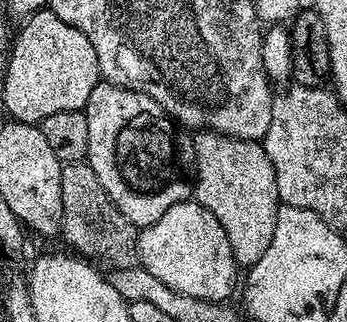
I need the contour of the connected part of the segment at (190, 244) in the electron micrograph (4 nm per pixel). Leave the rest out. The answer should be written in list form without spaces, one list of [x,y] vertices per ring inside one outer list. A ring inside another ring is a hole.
[[[197,201],[172,205],[172,209],[168,209],[168,213],[160,217],[160,221],[152,221],[152,225],[139,230],[137,262],[145,271],[152,273],[152,277],[164,281],[168,289],[176,289],[176,293],[188,293],[188,297],[200,297],[213,303],[227,302],[231,298],[229,295],[233,293],[234,286],[236,291],[240,283],[240,268],[234,260],[232,245],[228,245],[228,233],[224,233],[214,214],[204,209],[204,205]]]

